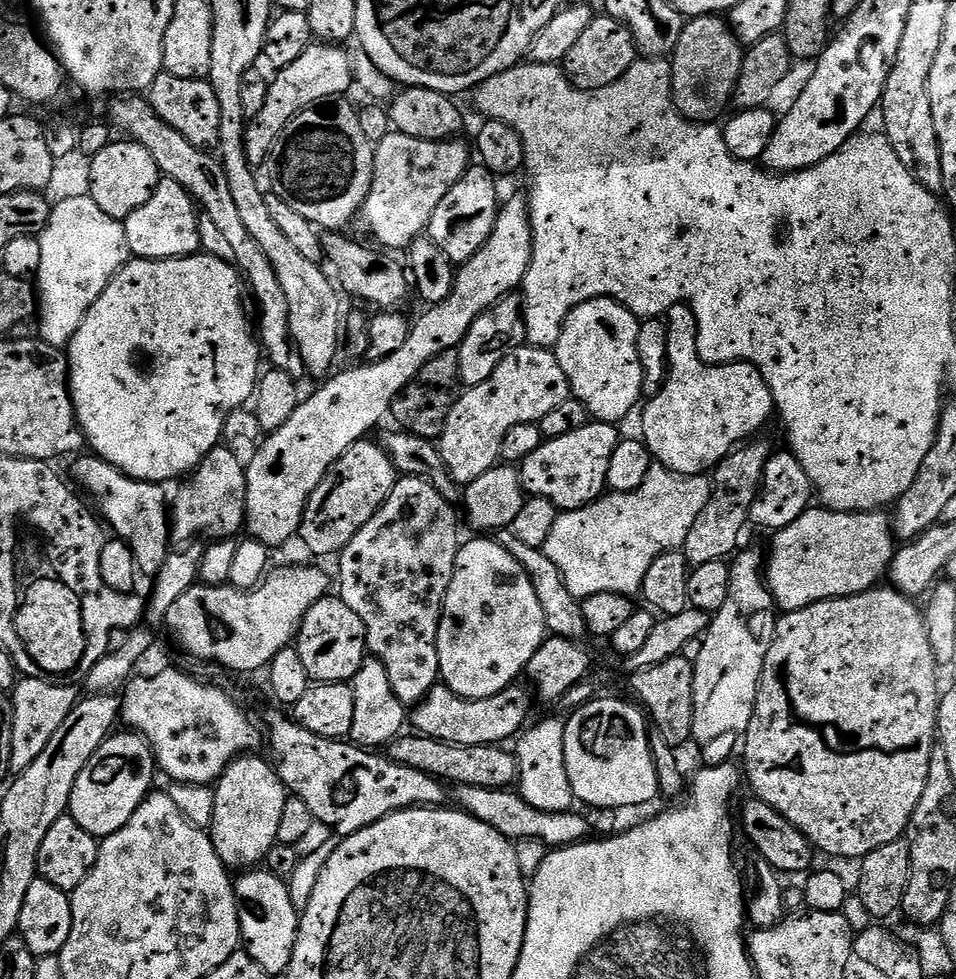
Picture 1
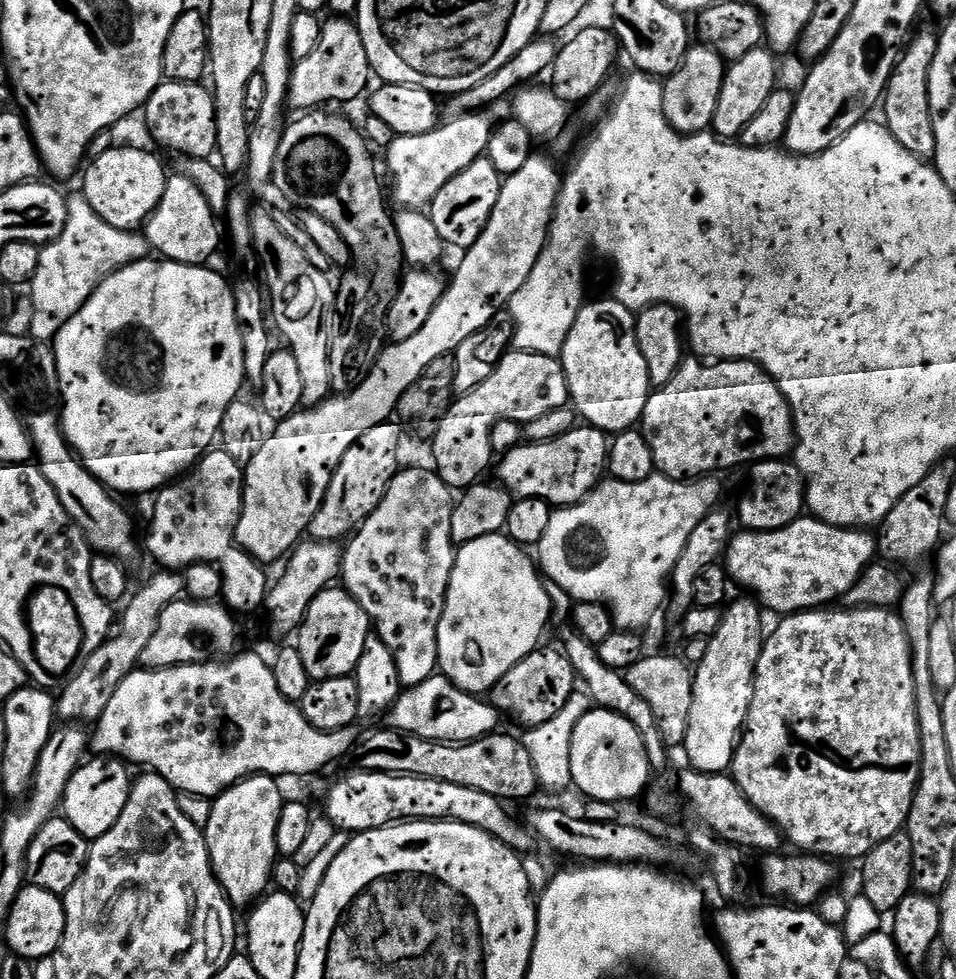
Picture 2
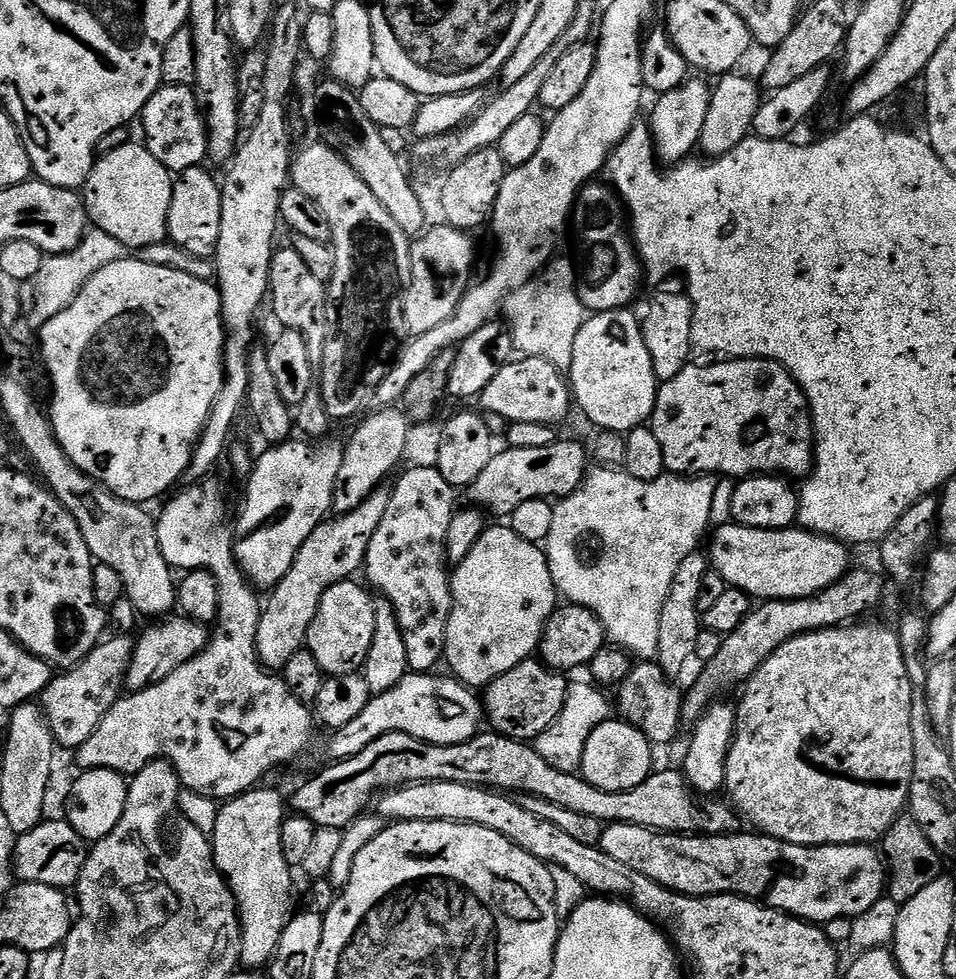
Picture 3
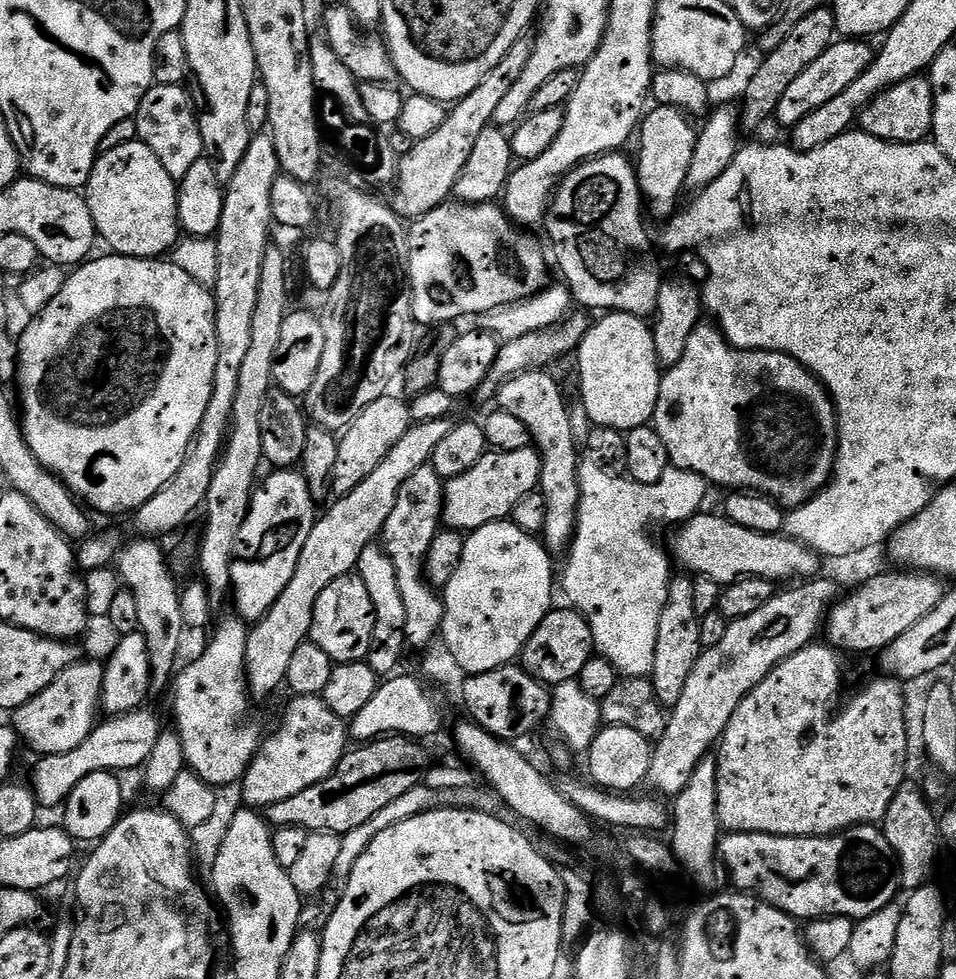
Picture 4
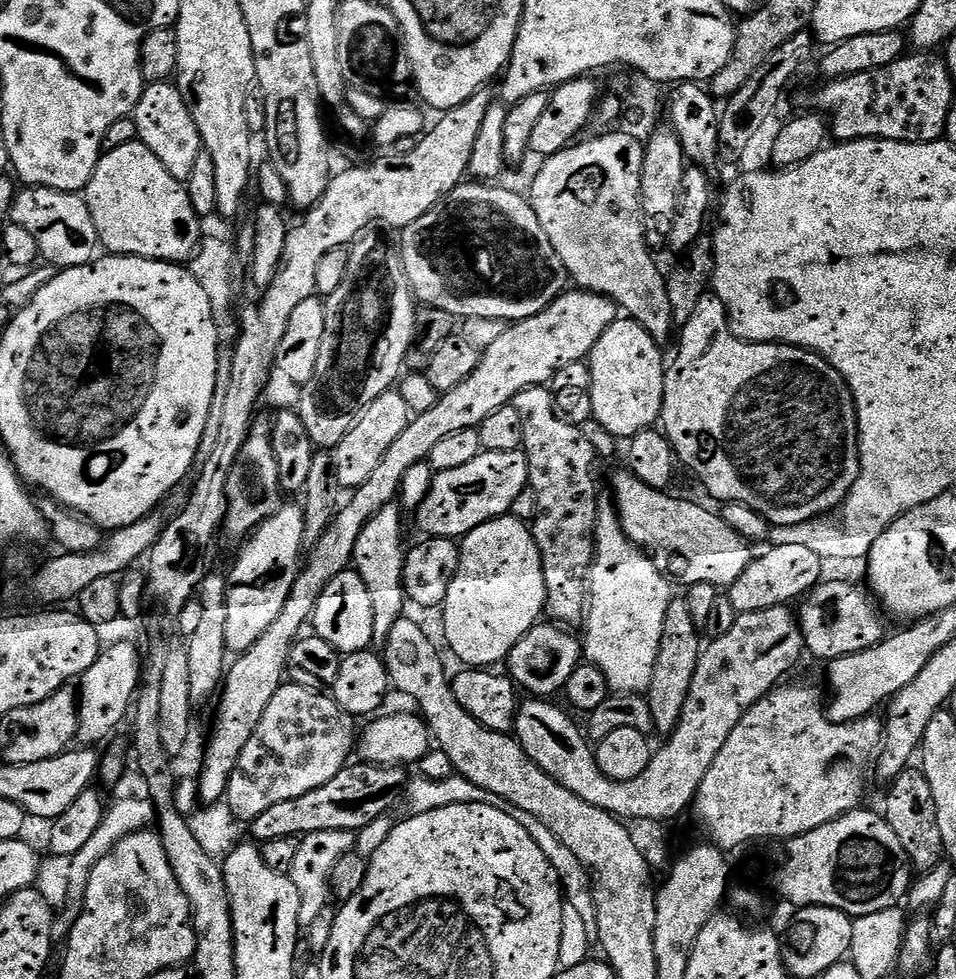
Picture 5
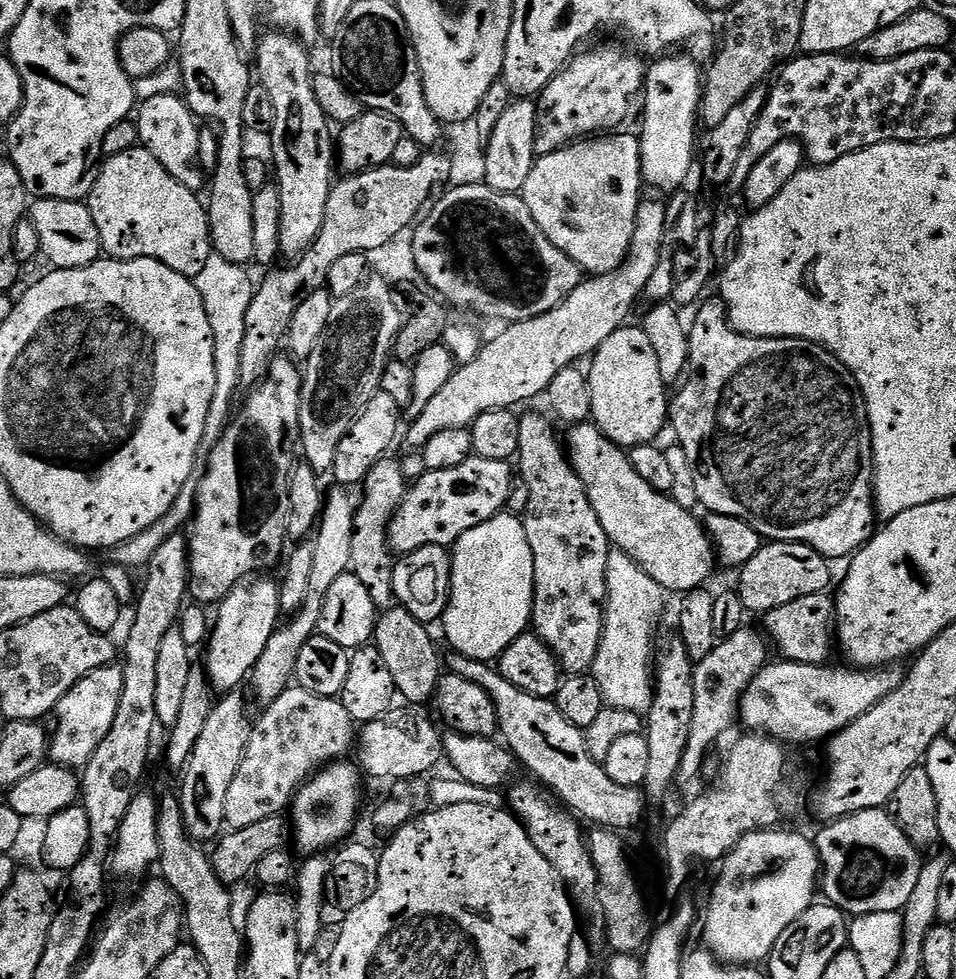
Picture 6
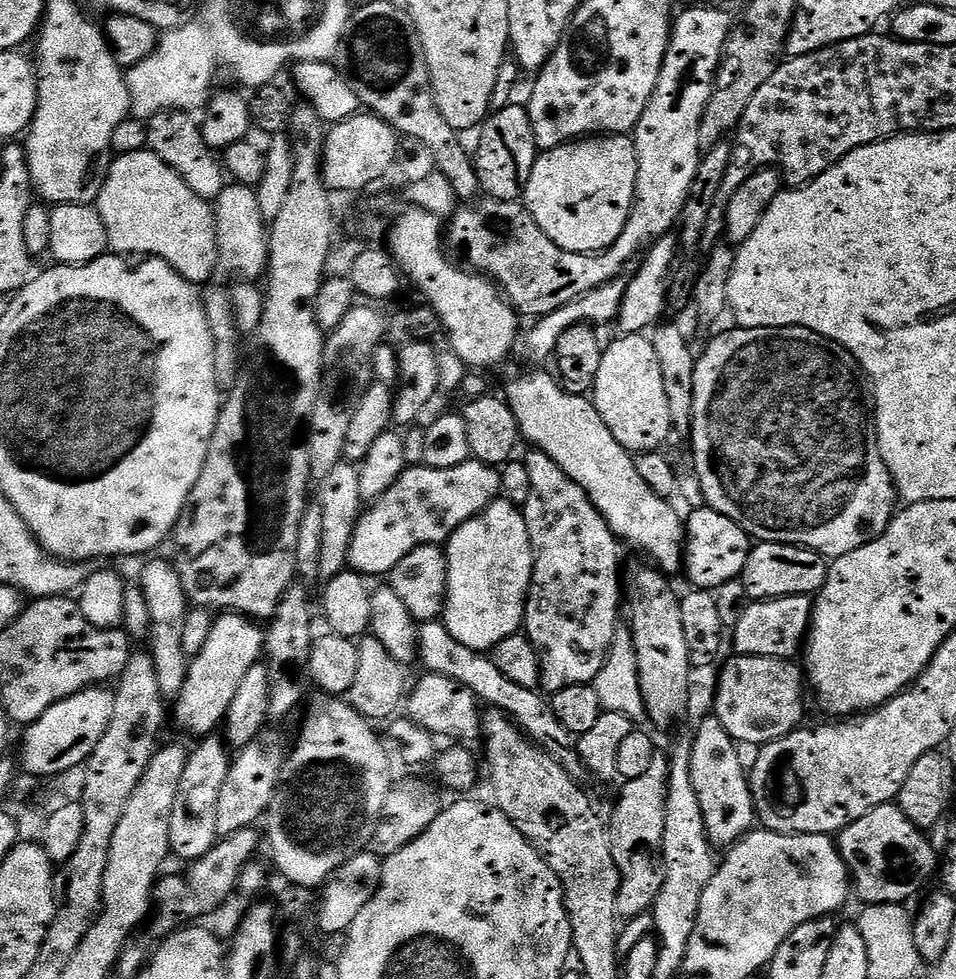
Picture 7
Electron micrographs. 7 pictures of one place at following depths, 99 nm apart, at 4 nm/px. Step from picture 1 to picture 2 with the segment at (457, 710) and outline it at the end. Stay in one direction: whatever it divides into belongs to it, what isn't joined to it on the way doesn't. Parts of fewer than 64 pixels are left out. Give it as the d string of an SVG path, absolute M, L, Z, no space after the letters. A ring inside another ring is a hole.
M443 674L431 676L413 688L404 688L394 706L387 713L391 727L409 736L442 740L449 744L468 744L483 736L490 736L501 727L501 713L487 699L479 695L464 692L450 683Z

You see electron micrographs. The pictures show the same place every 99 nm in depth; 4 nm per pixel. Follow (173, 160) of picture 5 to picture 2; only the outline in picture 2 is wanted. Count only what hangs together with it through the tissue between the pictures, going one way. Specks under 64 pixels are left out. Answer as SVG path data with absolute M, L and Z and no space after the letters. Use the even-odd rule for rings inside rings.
M160 83L144 105L143 116L149 134L162 147L177 152L180 158L206 160L216 152L216 107L211 91L203 83Z

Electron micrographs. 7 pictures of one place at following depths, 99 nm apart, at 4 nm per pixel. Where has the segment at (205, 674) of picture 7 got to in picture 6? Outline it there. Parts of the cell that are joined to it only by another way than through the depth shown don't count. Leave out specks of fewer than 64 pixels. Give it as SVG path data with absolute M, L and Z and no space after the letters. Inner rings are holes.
M249 578L243 584L228 595L225 600L220 601L214 612L214 623L210 628L210 635L206 641L208 648L208 664L206 671L208 680L217 693L227 694L233 690L239 689L240 683L247 681L252 675L252 668L258 662L262 652L266 649L266 644L270 636L277 630L282 620L280 611L280 585L275 579L260 580L264 578Z

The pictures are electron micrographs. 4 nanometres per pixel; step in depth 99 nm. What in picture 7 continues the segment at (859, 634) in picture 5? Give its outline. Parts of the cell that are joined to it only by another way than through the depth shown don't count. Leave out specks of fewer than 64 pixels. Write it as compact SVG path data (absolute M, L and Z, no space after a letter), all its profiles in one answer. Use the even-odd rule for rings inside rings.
M787 596L773 600L753 600L745 607L736 628L731 629L730 644L736 647L735 651L741 656L761 656L775 660L791 661L796 651L799 653L805 647L808 630L812 626L812 596Z

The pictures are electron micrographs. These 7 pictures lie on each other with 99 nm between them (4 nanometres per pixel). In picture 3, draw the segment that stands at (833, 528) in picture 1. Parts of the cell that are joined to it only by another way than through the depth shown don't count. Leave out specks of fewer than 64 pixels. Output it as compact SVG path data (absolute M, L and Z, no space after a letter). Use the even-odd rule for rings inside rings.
M727 522L716 533L713 531L712 545L706 548L711 571L724 579L725 585L741 588L745 594L760 602L770 600L801 600L817 596L822 590L834 586L850 570L849 549L839 540L820 536L817 532L807 531L799 526L782 530L758 530L747 528L735 522Z

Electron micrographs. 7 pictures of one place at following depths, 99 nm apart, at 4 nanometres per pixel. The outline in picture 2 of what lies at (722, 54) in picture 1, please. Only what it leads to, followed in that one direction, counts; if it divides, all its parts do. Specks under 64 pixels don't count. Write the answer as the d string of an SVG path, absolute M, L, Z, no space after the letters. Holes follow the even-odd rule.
M703 42L697 45L697 48L696 45L689 47L678 70L663 81L662 110L666 114L666 122L670 122L670 126L674 126L674 130L678 130L683 136L693 136L711 129L726 71L724 57Z

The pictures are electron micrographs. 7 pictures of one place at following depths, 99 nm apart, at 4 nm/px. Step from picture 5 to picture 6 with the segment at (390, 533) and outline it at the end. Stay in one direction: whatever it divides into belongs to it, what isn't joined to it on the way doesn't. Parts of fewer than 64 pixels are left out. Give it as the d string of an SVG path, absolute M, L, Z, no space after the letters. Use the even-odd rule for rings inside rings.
M392 459L380 460L378 466L370 470L370 474L363 482L364 497L358 500L358 507L355 509L356 517L350 553L352 575L358 578L358 582L362 582L362 586L366 586L370 598L380 610L387 609L394 600L392 595L394 553L388 547L388 527L410 487L410 482L404 476L403 463L399 459Z

